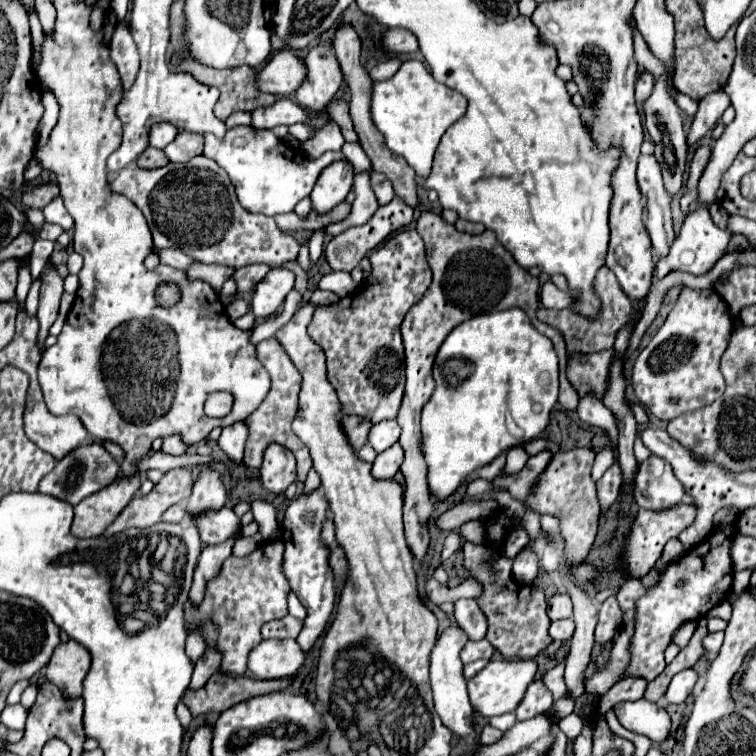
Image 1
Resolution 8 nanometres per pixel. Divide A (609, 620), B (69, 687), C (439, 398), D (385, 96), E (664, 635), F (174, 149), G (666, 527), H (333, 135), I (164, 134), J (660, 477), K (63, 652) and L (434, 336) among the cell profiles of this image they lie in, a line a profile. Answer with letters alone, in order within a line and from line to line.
A
B K
C
D
E
F
G
H
I
J
L

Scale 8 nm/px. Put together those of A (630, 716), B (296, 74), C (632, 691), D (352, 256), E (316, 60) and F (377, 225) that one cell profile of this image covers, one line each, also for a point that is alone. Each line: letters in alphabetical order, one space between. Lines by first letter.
A
B
C
D F
E

